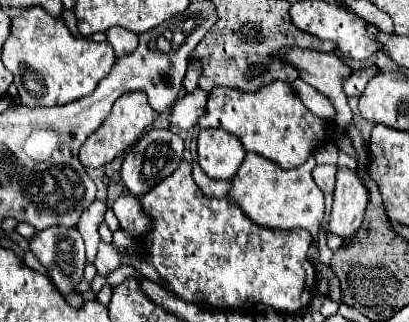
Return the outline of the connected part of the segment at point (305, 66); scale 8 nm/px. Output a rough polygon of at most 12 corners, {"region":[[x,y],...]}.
{"region":[[291,48],[283,58],[325,94],[345,132],[353,114],[341,86],[353,68],[335,52]]}

